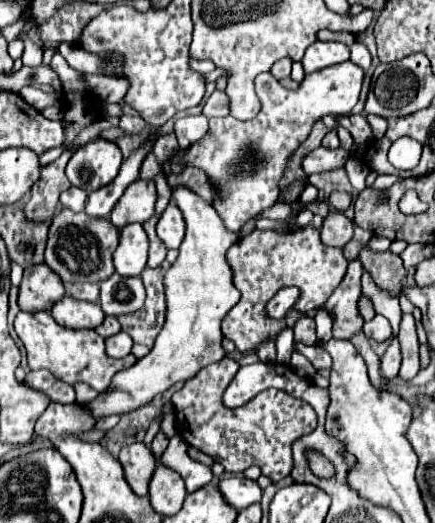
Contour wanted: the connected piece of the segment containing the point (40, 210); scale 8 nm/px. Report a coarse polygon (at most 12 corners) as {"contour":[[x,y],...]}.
{"contour":[[73,150],[41,168],[25,204],[29,220],[51,220],[71,186],[65,166]]}

